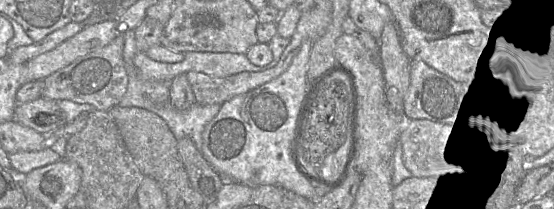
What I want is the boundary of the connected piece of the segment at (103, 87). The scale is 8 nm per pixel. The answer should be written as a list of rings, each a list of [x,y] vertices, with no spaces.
[[[118,34],[105,47],[78,58],[68,66],[49,75],[44,81],[42,97],[54,101],[70,100],[78,104],[89,104],[98,111],[108,111],[125,94],[128,74],[123,58],[124,37]]]

